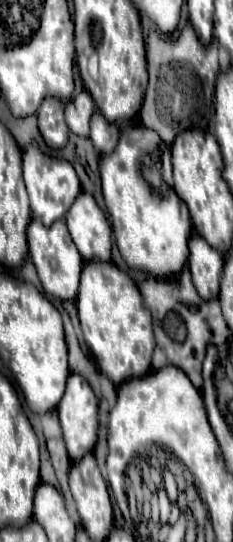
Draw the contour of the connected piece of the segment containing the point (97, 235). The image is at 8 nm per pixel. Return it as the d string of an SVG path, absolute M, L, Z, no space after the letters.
M78 195L66 215L66 225L84 261L112 261L110 223L92 195Z

